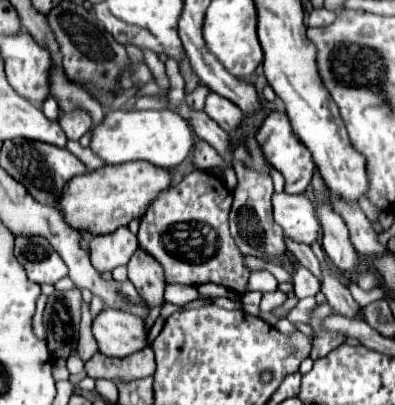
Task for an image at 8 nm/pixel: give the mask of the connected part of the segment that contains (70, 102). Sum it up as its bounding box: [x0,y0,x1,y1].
[48,62,104,128]

